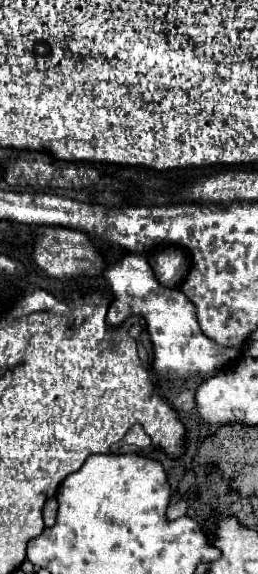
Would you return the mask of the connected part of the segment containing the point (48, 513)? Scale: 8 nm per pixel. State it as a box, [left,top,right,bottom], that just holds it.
[44,497,58,527]

